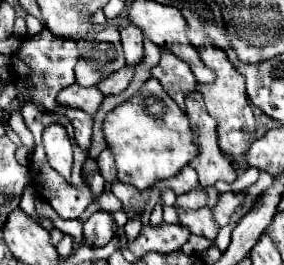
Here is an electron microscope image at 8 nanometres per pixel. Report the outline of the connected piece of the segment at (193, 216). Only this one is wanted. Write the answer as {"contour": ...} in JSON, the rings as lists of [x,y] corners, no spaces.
{"contour":[[[201,207],[199,211],[181,211],[181,209],[177,209],[177,213],[179,213],[179,219],[181,219],[181,225],[185,225],[191,233],[203,235],[209,241],[215,241],[219,225],[215,223],[209,207]]]}

